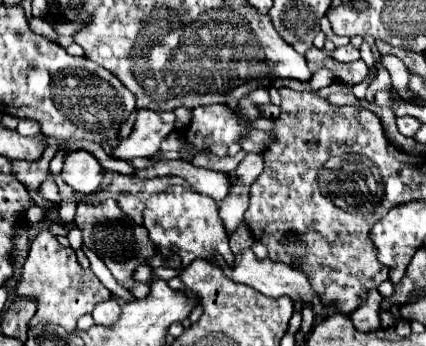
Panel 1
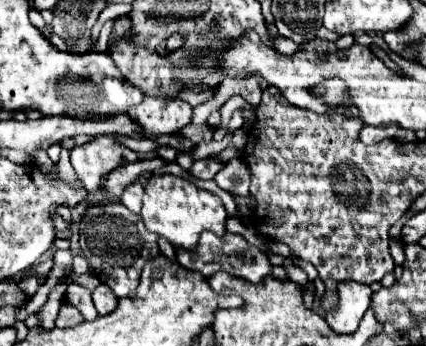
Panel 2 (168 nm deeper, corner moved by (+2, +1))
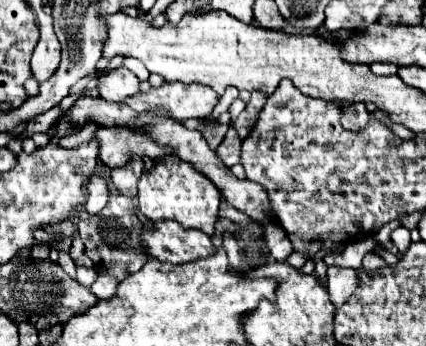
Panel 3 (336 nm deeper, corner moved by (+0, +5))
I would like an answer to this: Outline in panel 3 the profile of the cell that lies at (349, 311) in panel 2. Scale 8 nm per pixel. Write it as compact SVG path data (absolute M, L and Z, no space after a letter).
M329 267L327 269L327 291L335 307L341 307L357 289L357 271L345 267Z

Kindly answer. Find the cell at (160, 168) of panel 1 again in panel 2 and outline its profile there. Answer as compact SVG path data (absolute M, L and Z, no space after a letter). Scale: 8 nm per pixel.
M155 157L155 159L143 159L143 161L135 161L135 163L129 163L129 165L123 165L123 167L117 167L115 171L111 171L105 179L105 189L107 189L107 201L119 201L121 193L125 191L125 187L129 187L131 183L135 183L137 179L141 179L141 175L145 171L153 171L153 169L159 169L163 167L165 161Z

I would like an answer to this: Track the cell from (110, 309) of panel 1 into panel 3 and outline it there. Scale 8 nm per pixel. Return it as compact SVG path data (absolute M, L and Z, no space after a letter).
M99 275L95 279L95 283L91 285L91 291L95 293L97 299L109 299L115 295L115 289L117 289L119 281L111 279L111 275Z

